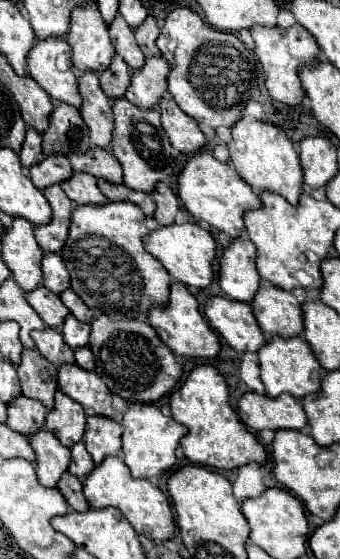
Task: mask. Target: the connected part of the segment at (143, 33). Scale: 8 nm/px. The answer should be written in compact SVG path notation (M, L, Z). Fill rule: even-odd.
M148 16L144 20L144 24L136 30L136 40L138 40L138 46L140 50L144 52L144 56L160 56L158 48L156 48L156 38L158 38L160 30L156 26L156 20L152 16Z

